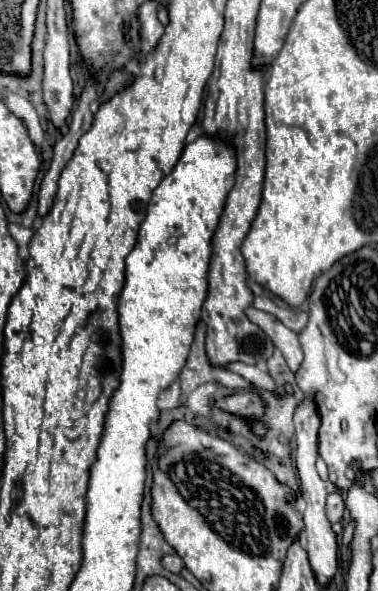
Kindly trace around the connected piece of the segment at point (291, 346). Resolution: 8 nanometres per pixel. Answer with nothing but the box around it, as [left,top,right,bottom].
[246,307,302,373]

